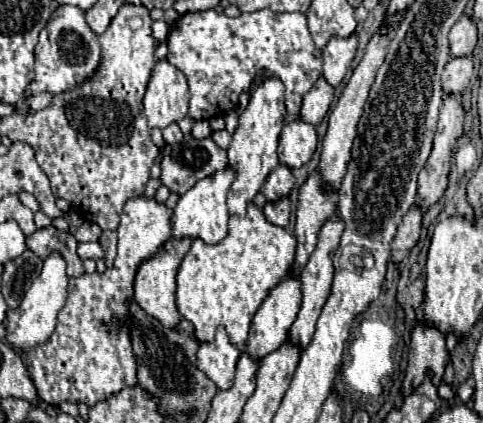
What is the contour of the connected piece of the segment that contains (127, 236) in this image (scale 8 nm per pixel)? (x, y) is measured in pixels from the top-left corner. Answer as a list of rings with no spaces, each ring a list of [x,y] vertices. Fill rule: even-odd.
[[[131,197],[121,213],[117,257],[113,269],[103,275],[85,273],[69,279],[69,297],[57,317],[57,329],[45,343],[45,349],[33,347],[27,351],[27,363],[33,367],[31,379],[39,397],[57,405],[61,401],[83,401],[93,407],[109,399],[113,393],[137,383],[137,363],[131,351],[131,317],[127,297],[133,295],[133,279],[141,261],[153,257],[171,237],[169,221],[173,211],[153,197]]]

